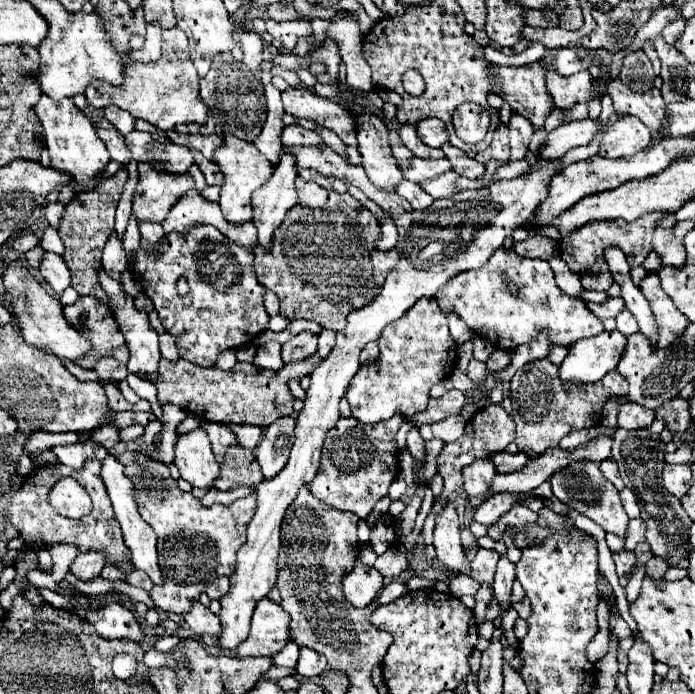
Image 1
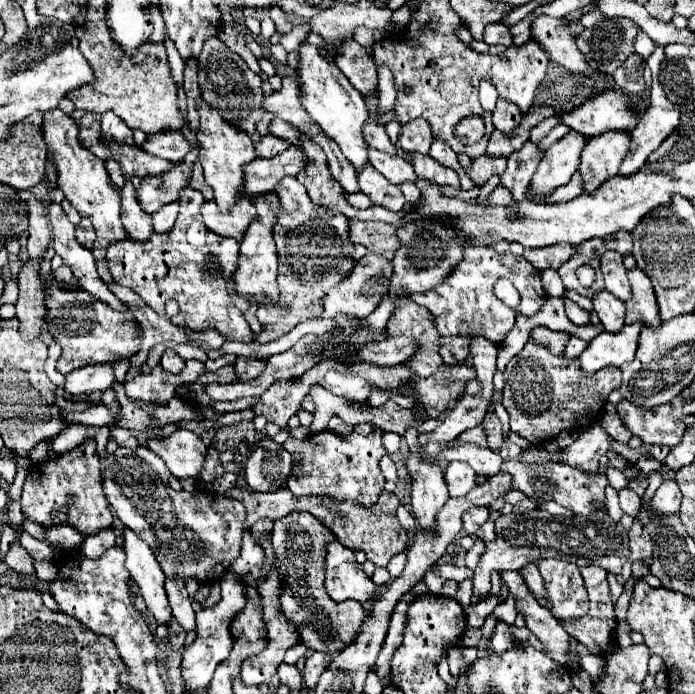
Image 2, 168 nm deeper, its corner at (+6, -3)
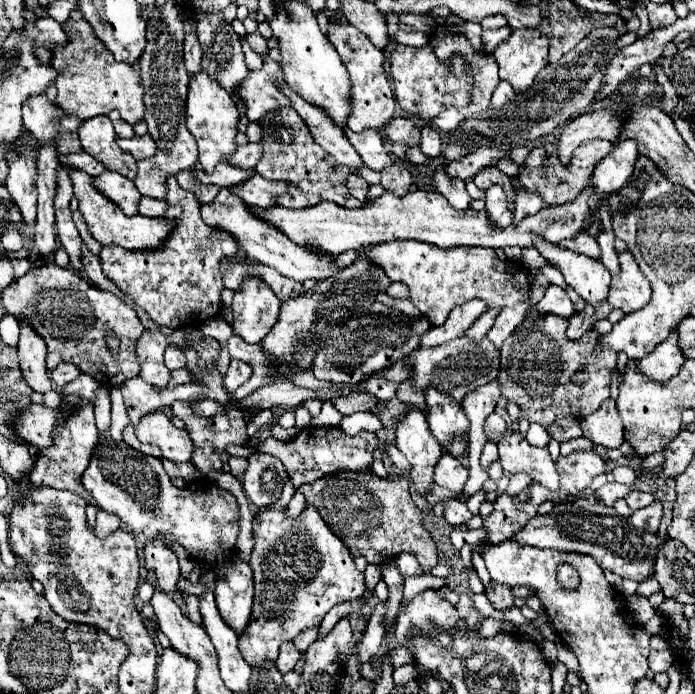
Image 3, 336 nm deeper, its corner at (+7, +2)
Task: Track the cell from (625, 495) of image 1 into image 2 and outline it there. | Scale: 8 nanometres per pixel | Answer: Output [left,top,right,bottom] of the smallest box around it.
[620,489,640,517]

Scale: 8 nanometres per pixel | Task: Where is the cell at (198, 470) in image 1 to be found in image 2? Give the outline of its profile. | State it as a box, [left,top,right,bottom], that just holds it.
[146,429,206,479]

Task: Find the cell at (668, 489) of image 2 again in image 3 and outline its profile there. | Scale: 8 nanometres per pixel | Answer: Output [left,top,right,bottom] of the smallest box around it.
[631,500,663,532]

